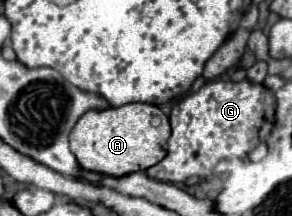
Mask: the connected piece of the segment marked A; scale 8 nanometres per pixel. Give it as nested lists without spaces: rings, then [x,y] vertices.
[[[128,103],[106,111],[88,111],[70,133],[70,149],[78,163],[88,171],[122,177],[138,169],[148,169],[166,155],[164,145],[170,137],[168,117],[154,105]]]

